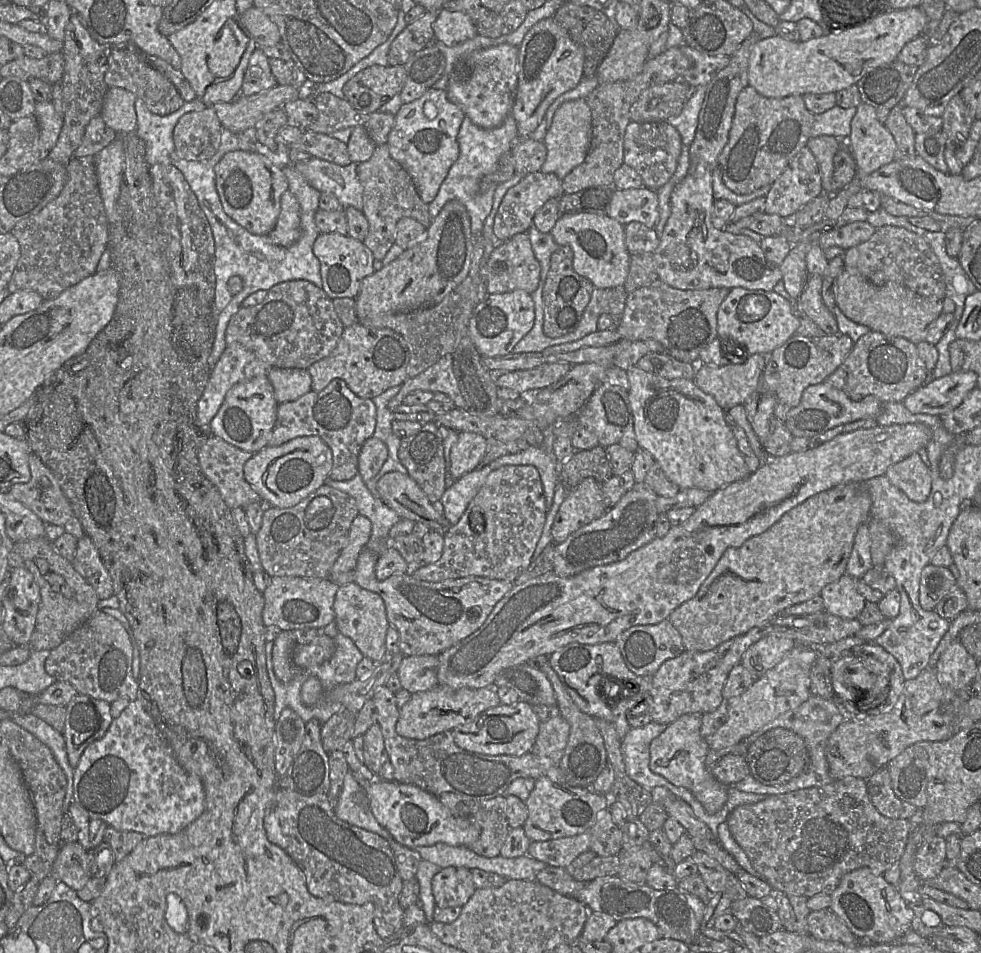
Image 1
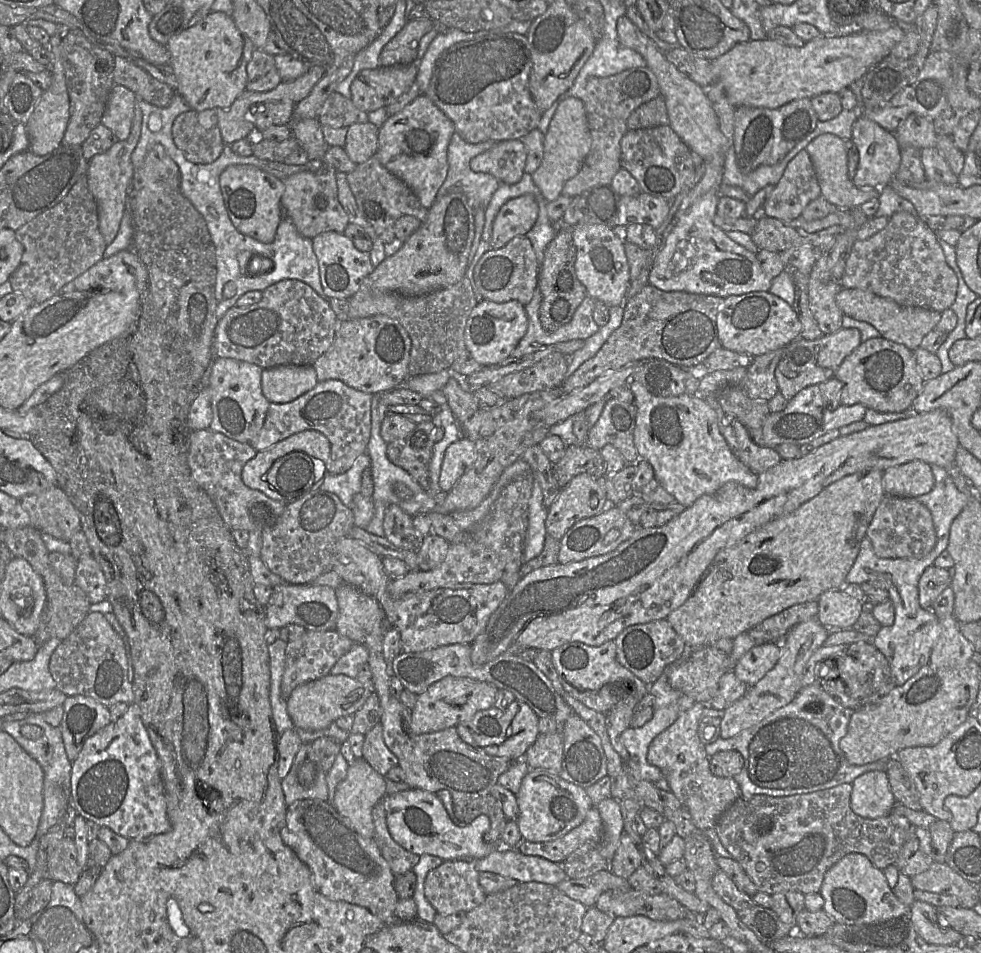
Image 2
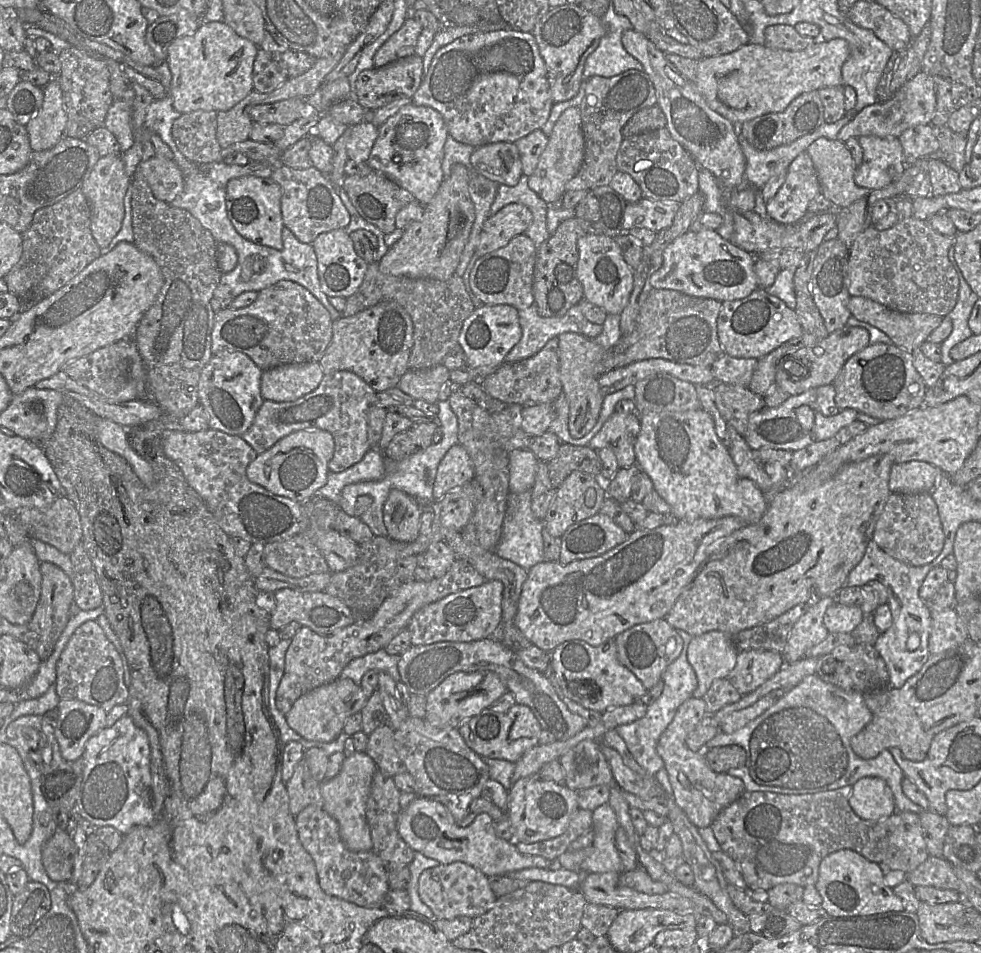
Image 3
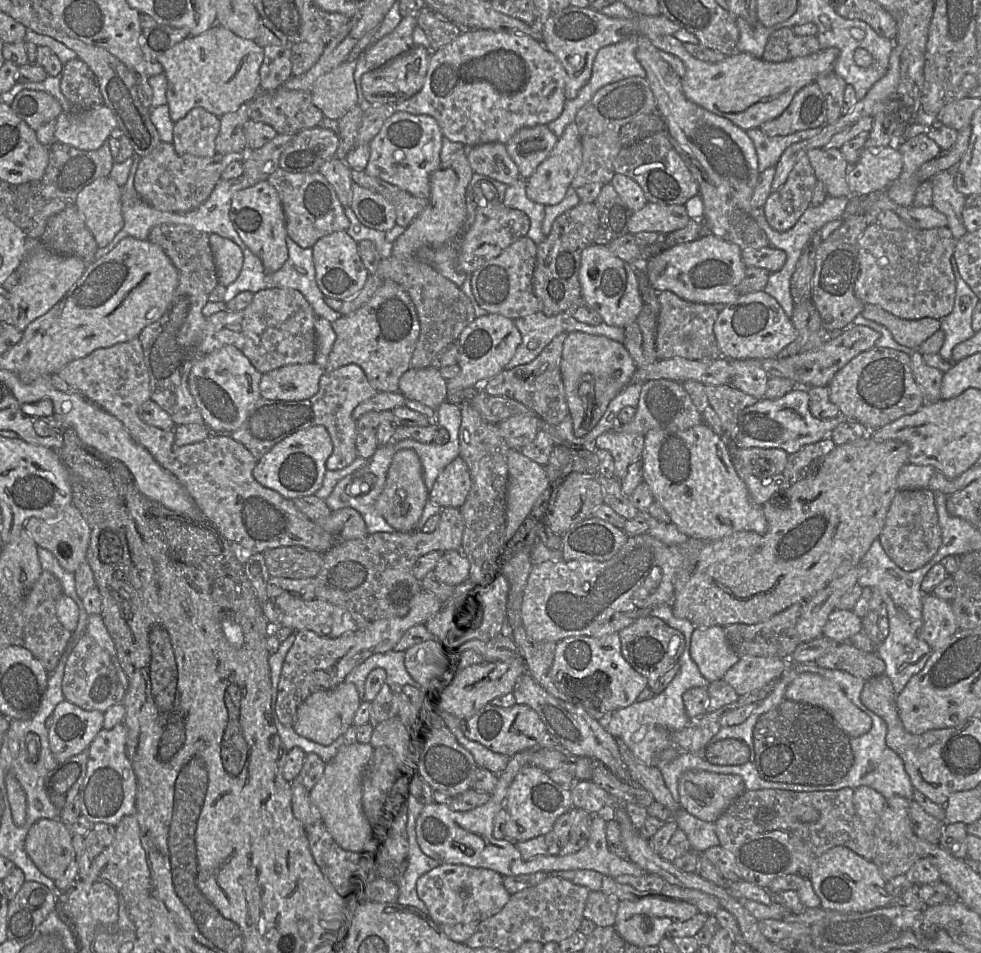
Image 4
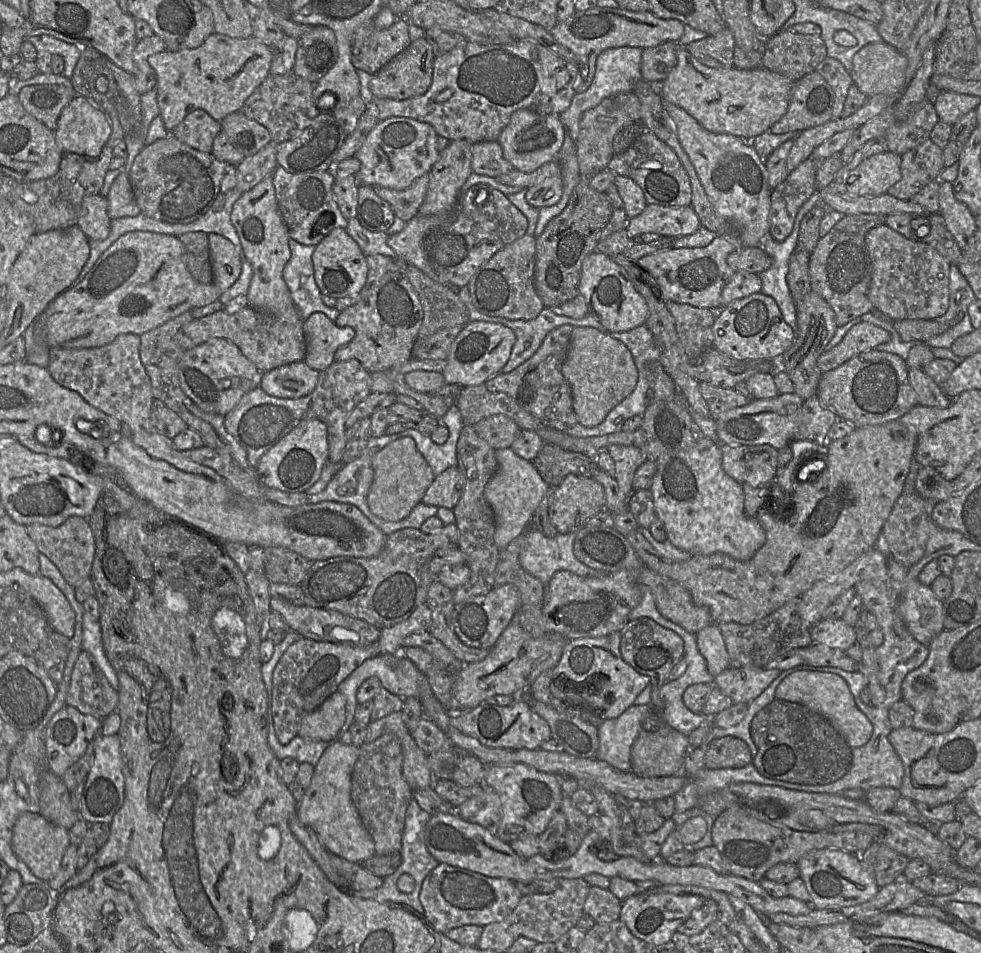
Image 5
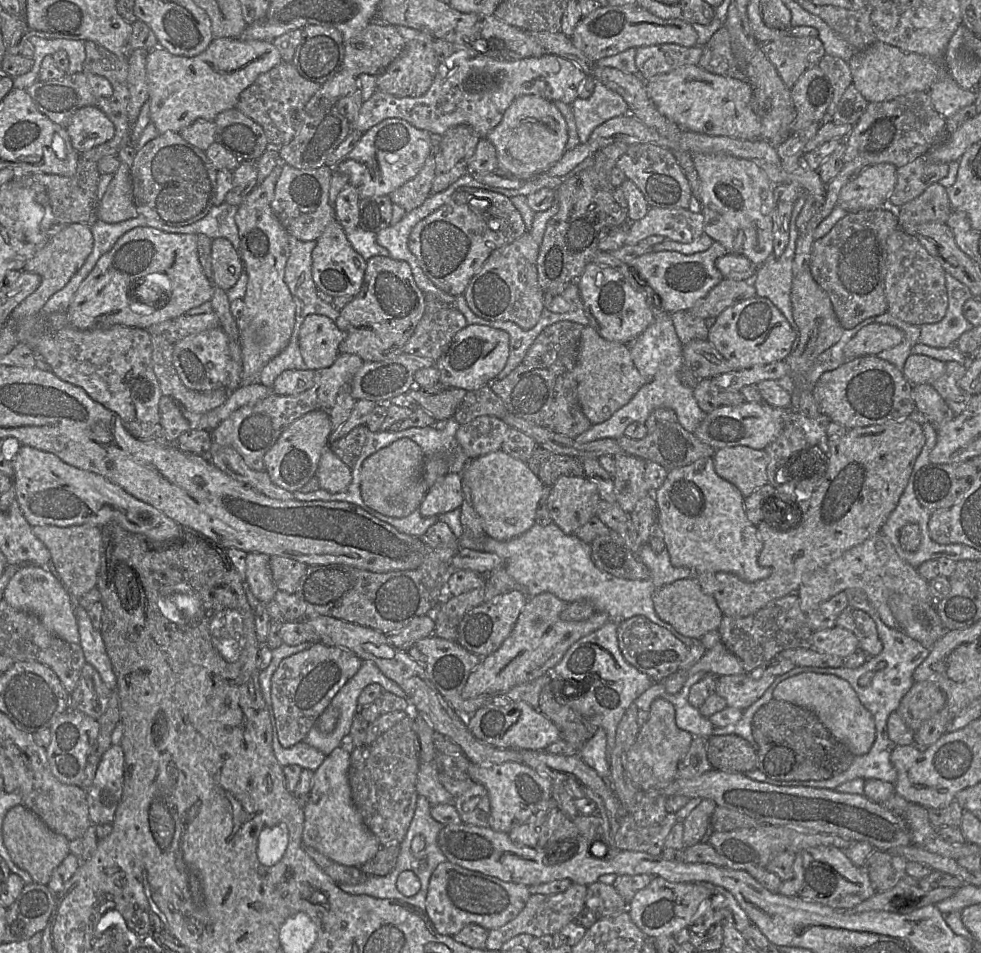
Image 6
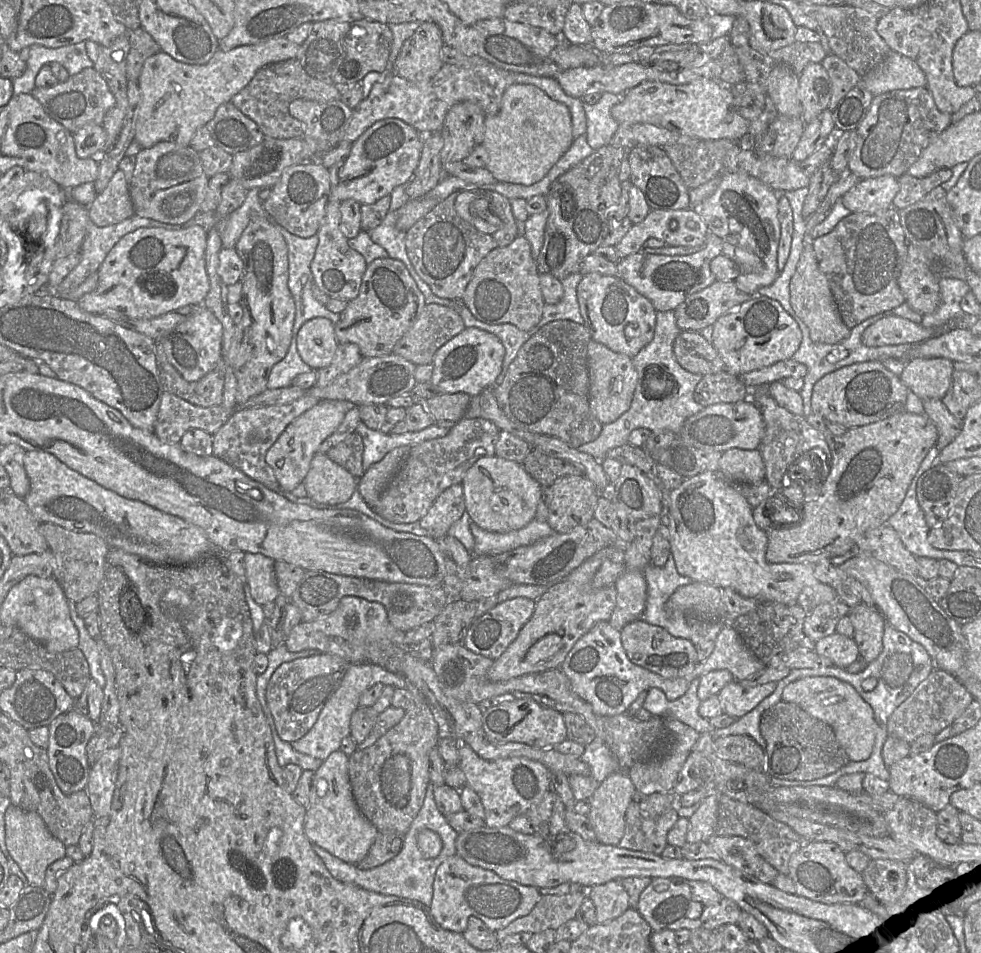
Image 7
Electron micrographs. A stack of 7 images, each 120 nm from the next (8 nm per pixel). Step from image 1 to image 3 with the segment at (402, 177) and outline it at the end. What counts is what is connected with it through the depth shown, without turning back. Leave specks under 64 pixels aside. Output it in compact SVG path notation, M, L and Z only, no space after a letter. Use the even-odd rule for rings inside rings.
M374 170L366 176L345 176L342 180L342 188L359 215L367 222L378 227L384 234L390 234L396 229L397 213L407 204L417 201L408 190L399 186L386 175Z

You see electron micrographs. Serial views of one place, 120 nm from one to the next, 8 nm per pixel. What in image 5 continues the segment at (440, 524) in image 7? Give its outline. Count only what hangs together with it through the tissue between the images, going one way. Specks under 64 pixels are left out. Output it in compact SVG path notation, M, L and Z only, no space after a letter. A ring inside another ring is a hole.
M458 466L449 467L435 477L421 501L427 505L453 509L462 496L464 486L465 477Z

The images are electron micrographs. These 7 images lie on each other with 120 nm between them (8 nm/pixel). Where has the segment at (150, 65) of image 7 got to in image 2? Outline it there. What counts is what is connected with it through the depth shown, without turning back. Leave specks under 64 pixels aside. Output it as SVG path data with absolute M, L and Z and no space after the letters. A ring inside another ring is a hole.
M209 12L194 26L171 37L166 45L171 54L170 65L178 82L178 93L191 110L203 111L212 108L230 108L235 99L246 90L246 67L255 49L252 41L235 25L231 16L223 12Z

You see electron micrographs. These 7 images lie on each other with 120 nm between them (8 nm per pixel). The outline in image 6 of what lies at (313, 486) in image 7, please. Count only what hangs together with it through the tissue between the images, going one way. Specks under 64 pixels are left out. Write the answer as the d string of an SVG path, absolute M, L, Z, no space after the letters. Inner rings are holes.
M327 445L321 454L315 477L321 489L335 494L347 489L352 481L352 470Z

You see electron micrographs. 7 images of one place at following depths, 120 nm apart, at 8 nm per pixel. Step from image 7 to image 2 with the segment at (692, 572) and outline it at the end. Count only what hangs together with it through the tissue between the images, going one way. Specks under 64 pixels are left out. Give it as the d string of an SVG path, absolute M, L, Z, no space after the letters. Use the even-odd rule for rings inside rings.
M630 381L629 388L636 406L634 444L639 458L652 465L655 479L679 505L688 508L702 495L714 494L728 482L736 482L749 489L756 488L758 475L744 465L729 448L720 432L717 413L700 394L659 397L651 394L637 381Z

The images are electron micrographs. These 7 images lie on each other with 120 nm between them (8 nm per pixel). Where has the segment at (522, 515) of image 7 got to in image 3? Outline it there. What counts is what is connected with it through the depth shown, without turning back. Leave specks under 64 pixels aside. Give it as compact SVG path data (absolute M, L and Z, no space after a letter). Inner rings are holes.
M515 449L509 457L509 492L522 493L531 490L539 460L529 449Z

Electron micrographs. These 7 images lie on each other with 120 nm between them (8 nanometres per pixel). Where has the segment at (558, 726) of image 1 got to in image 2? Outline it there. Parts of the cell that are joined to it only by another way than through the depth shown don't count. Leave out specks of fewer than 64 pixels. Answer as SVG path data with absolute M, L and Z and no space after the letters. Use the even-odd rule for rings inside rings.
M562 730L540 733L527 749L524 761L530 769L559 774L562 768L563 742Z

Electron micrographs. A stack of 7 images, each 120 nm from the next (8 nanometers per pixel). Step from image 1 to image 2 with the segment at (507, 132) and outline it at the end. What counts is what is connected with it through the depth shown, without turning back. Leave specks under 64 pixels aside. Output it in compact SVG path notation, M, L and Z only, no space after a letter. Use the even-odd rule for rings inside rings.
M455 131L448 146L447 177L437 192L437 198L452 191L461 191L473 209L486 209L501 183L491 174L473 171L470 161L492 148L495 143L486 141L471 144Z

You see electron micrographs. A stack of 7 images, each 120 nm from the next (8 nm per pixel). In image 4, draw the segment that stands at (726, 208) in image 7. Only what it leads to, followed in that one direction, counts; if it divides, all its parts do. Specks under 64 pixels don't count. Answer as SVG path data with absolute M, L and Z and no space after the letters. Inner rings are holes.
M638 46L635 57L646 72L656 109L665 121L668 134L696 158L719 192L727 195L738 208L754 216L751 198L760 173L757 153L747 133L727 118L689 101L682 90L682 78L660 57L658 49Z

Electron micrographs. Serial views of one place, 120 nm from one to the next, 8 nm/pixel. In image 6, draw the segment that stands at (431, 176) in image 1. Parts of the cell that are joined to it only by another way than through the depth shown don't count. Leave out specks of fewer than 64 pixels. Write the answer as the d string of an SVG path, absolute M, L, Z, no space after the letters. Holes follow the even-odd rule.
M388 118L364 132L354 149L333 169L335 172L348 177L349 184L356 188L360 199L373 196L389 196L417 175L433 151L434 147L429 132L414 127L404 119Z

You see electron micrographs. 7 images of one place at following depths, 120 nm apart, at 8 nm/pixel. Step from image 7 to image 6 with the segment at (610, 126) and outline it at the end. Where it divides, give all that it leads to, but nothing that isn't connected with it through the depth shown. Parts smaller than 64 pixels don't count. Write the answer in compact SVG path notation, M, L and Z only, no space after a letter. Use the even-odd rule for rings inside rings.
M596 78L593 94L587 99L577 98L571 106L580 144L587 142L592 132L606 121L630 114L625 100Z

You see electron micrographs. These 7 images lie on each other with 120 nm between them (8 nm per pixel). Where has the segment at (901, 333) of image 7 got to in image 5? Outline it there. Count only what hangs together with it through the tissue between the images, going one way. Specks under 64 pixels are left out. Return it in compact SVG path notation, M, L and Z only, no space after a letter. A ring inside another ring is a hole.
M861 322L853 326L841 342L825 350L817 359L817 366L822 373L833 370L860 353L875 349L887 343L890 333L878 326Z

